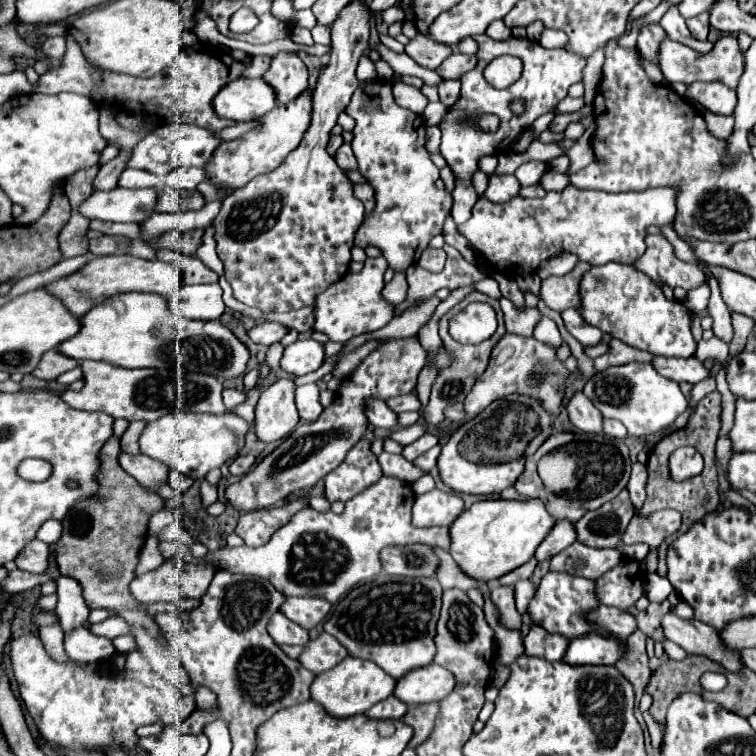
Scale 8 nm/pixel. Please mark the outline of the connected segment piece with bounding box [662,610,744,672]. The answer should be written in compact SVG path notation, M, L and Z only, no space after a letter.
M672 610L662 618L662 632L668 640L682 646L688 654L700 654L710 660L716 660L730 672L738 672L744 664L740 652L726 650L716 628L700 620L682 620Z

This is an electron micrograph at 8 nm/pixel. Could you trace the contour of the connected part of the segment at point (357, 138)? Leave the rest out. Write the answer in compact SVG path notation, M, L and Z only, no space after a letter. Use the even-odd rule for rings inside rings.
M378 78L358 82L358 88L344 112L356 120L352 150L360 172L368 178L376 192L376 208L362 222L356 234L356 244L362 248L368 244L378 246L394 274L406 272L408 266L418 262L430 238L442 232L442 224L452 208L452 196L434 186L440 178L440 170L434 166L428 150L424 148L424 120L398 106L392 96L392 82Z

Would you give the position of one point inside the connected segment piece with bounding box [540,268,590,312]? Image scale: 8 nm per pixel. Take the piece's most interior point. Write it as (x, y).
(558, 293)

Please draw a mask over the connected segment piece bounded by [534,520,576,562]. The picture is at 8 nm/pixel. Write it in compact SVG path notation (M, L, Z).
M560 520L554 528L552 528L552 534L548 534L544 538L544 542L536 548L536 560L542 562L546 558L552 558L556 556L558 552L562 552L564 548L568 548L572 542L576 542L576 530L574 530L574 524L568 522L568 520Z

